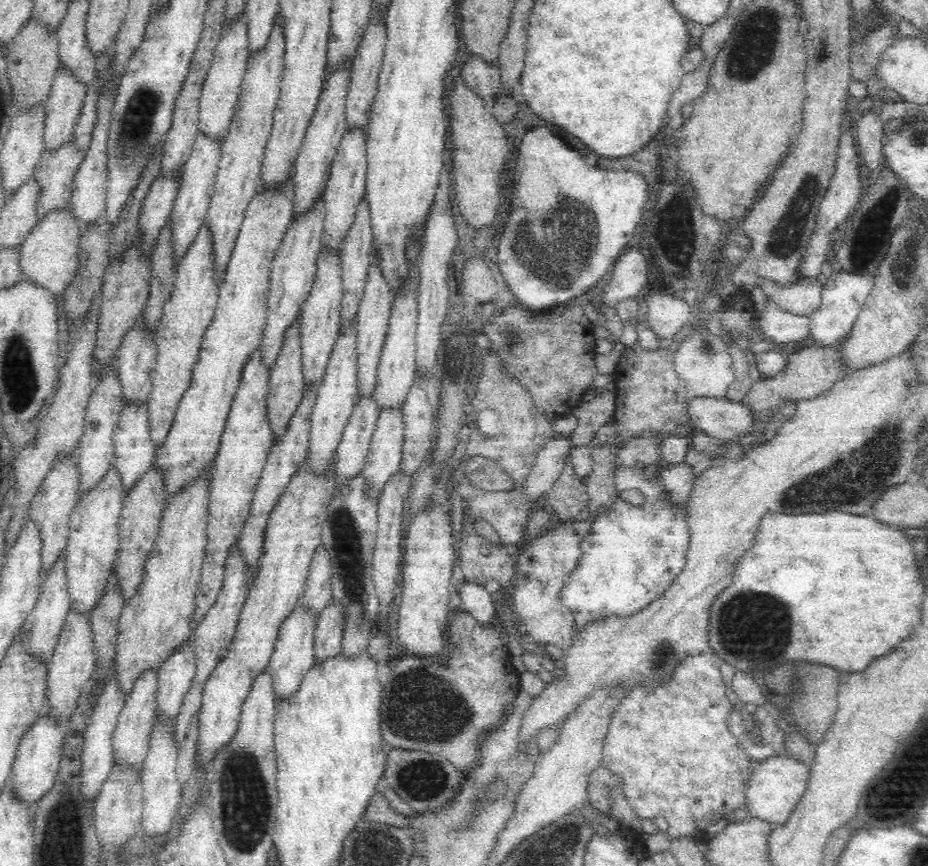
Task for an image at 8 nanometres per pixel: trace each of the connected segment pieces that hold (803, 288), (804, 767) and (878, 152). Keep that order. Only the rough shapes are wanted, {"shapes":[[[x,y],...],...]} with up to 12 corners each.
{"shapes":[[[815,278],[761,287],[780,310],[809,317],[820,306]],[[792,754],[756,764],[748,810],[779,826],[798,808],[811,765]],[[876,110],[855,120],[857,160],[873,177],[883,164],[883,122]]]}

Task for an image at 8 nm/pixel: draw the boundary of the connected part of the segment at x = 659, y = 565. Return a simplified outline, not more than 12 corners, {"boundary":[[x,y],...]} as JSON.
{"boundary":[[640,468],[597,517],[561,590],[580,625],[660,596],[689,536]]}

